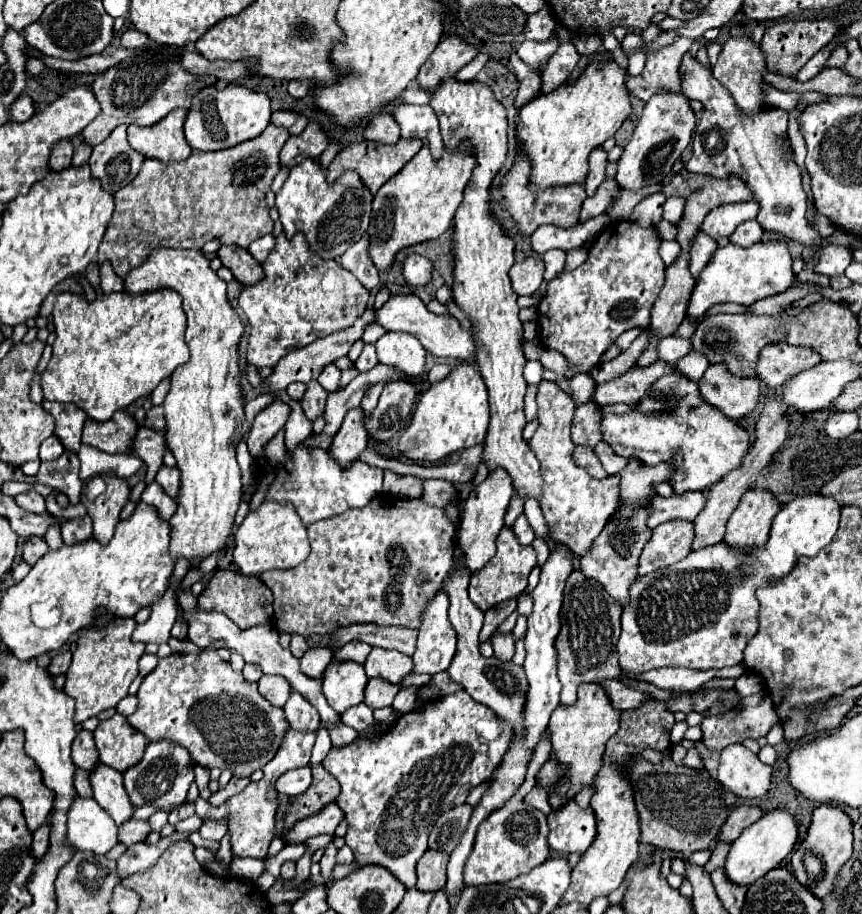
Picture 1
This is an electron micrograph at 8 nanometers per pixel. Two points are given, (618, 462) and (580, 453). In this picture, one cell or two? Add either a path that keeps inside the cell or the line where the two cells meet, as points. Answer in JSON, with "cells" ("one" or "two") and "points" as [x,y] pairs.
{"cells":"two","points":[[594,449],[594,453],[600,460],[600,465],[604,468],[604,471],[608,473],[608,476]]}

